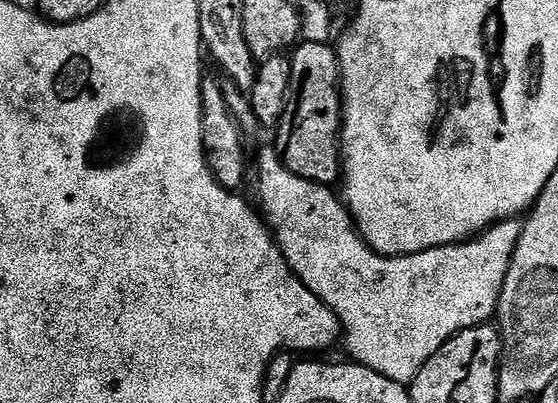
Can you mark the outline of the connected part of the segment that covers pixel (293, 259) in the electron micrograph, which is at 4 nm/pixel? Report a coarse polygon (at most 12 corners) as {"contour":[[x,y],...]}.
{"contour":[[275,148],[266,224],[355,364],[408,387],[491,322],[522,228],[375,253]]}

